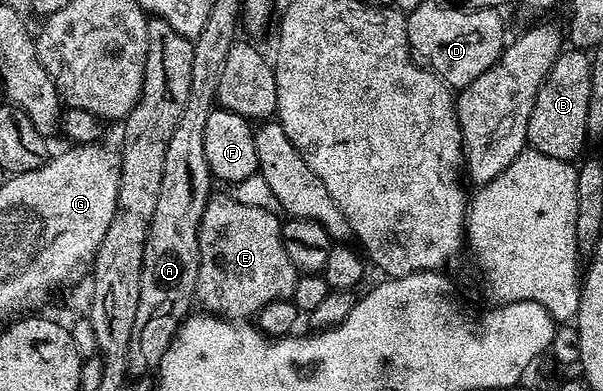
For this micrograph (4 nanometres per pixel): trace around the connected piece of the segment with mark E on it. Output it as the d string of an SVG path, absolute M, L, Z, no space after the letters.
M229 194L210 195L199 226L201 261L195 297L196 303L202 304L206 313L219 316L222 320L245 322L256 317L263 310L263 306L271 302L292 300L299 273L291 258L287 258L281 225L282 221L278 216L267 210L259 210L259 206L243 206L243 202L235 202Z

